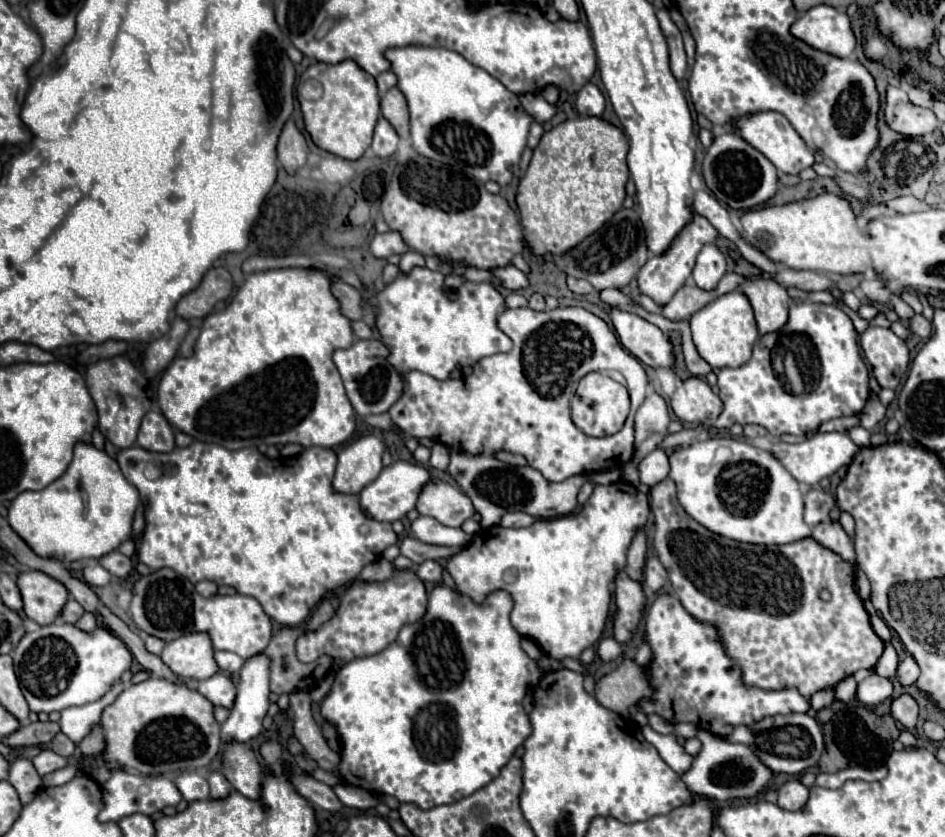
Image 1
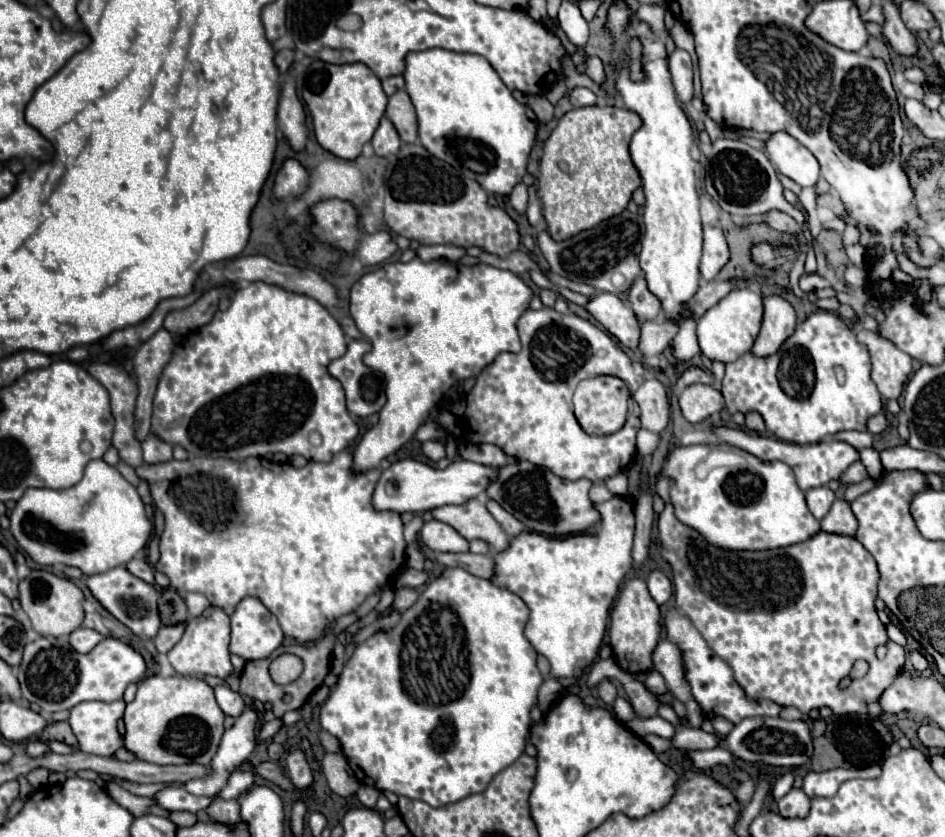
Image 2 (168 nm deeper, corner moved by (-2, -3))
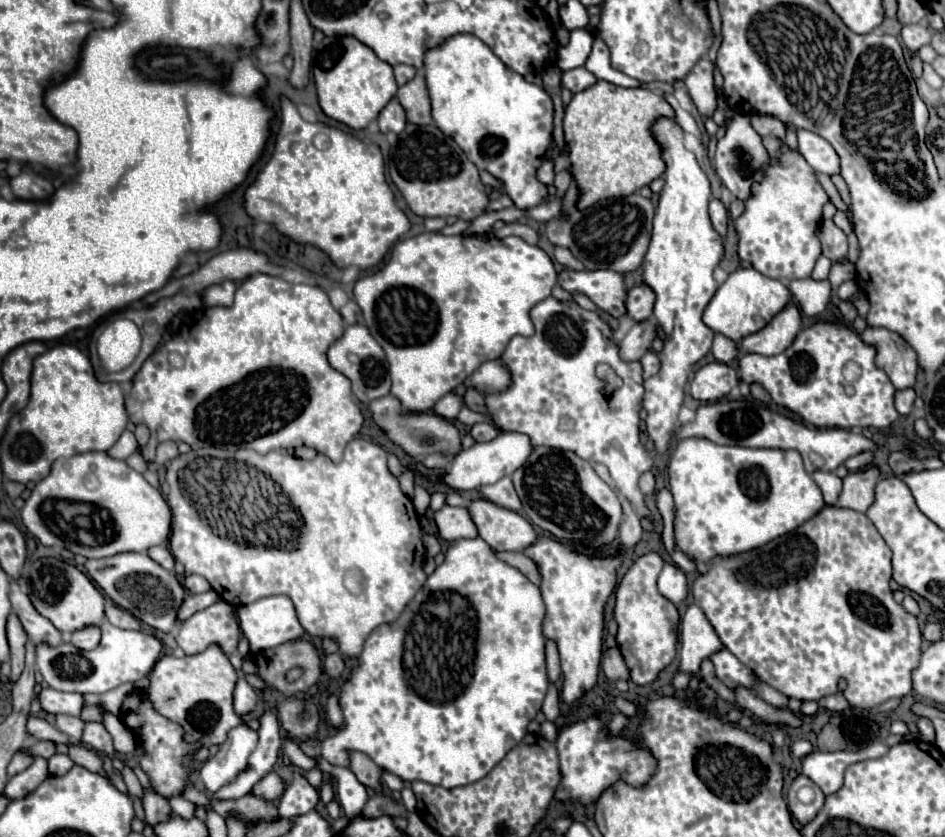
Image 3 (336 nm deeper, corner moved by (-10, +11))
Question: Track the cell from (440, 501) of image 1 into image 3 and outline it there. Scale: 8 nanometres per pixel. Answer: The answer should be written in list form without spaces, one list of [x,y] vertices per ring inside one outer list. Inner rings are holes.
[[[476,498],[468,506],[468,512],[478,528],[480,538],[494,550],[522,552],[536,540],[536,530],[518,512],[496,506],[490,500]]]

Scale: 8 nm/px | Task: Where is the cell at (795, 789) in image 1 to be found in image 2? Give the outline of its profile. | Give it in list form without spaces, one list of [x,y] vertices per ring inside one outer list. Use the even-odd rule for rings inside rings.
[[[792,788],[778,800],[778,812],[784,818],[804,818],[810,812],[810,798],[800,788]]]

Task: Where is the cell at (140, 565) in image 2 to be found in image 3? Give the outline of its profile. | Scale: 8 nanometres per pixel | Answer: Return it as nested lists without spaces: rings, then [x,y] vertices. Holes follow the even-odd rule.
[[[152,546],[150,550],[148,550],[148,556],[154,560],[154,562],[158,562],[160,566],[164,566],[166,570],[174,570],[174,558],[172,558],[172,554],[170,554],[170,550],[166,548],[166,546]]]

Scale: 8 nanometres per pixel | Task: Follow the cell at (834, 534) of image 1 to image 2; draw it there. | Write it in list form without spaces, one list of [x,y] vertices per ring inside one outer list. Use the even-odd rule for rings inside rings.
[[[838,498],[832,504],[830,512],[822,518],[822,530],[832,532],[832,534],[854,536],[858,530],[858,520],[850,508],[850,502],[846,502],[844,498]]]

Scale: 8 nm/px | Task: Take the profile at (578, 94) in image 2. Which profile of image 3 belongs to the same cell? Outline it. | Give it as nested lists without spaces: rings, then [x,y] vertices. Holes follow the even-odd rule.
[[[584,66],[562,72],[562,86],[566,86],[572,94],[582,92],[582,90],[594,86],[594,84],[596,84],[596,76],[592,72],[588,72]]]

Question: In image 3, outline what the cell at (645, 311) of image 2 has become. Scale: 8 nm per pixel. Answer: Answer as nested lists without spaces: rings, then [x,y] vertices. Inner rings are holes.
[[[642,282],[640,286],[634,286],[626,296],[628,316],[636,322],[648,320],[654,312],[654,302],[656,302],[656,294],[648,284]]]

